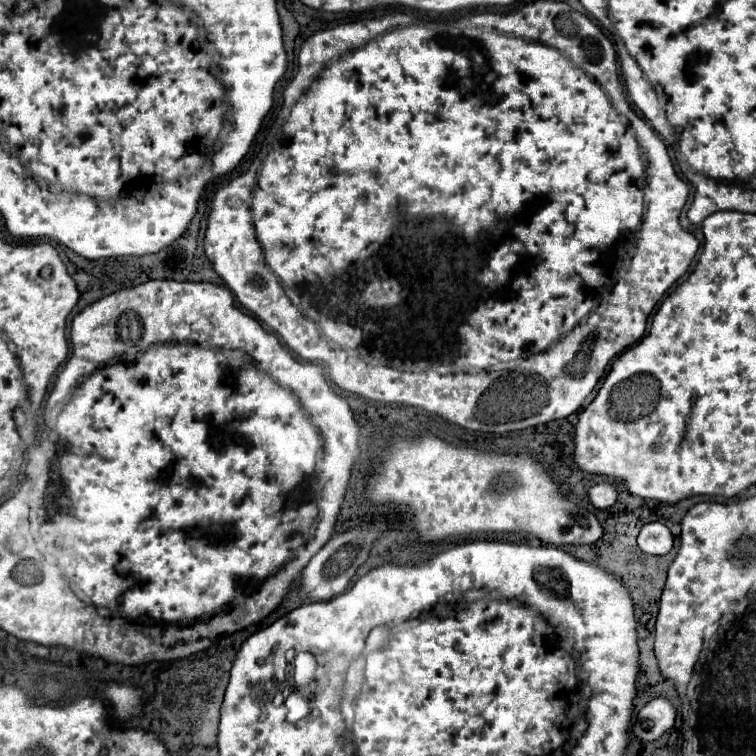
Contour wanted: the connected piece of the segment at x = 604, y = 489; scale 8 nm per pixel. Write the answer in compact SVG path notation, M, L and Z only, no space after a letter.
M596 484L588 490L588 498L590 498L592 506L598 510L610 508L616 502L616 496L618 496L618 492L616 492L616 486L612 486L612 484Z

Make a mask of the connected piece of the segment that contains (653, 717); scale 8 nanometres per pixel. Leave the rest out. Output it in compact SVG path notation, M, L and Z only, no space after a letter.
M658 696L638 712L632 730L642 742L658 740L664 732L668 732L674 726L674 720L676 720L674 704L668 698Z

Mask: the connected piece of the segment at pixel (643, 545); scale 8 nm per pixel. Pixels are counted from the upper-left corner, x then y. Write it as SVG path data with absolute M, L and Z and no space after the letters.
M650 522L638 534L638 548L654 556L668 554L672 550L672 534L662 522Z

